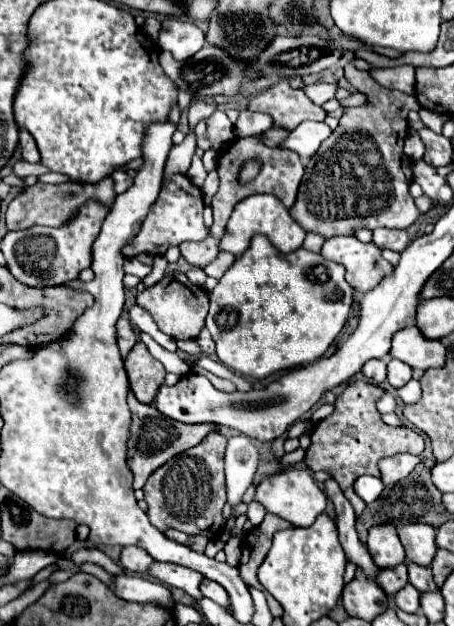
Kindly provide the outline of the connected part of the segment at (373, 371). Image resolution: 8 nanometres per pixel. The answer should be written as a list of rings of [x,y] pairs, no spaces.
[[[367,361],[361,369],[361,373],[371,381],[371,383],[383,383],[385,381],[385,371],[387,363],[385,361]]]

